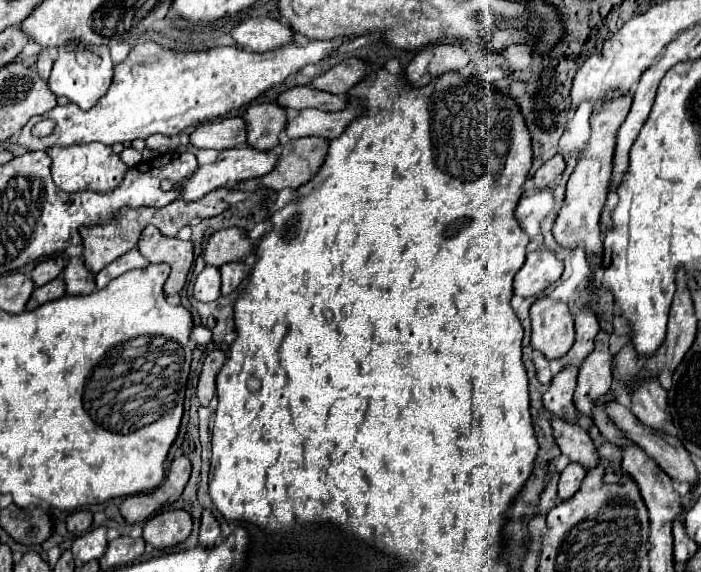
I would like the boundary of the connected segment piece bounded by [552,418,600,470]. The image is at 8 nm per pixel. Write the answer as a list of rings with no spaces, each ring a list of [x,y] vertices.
[[[560,418],[552,420],[552,428],[556,444],[564,456],[568,456],[572,462],[582,464],[586,470],[598,466],[600,454],[586,430],[582,430],[578,424],[568,424]]]

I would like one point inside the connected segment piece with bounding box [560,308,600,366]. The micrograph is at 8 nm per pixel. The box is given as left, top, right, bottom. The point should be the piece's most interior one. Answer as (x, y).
(587, 327)

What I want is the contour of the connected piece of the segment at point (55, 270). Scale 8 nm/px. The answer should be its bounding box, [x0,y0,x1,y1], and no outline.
[32,256,66,286]

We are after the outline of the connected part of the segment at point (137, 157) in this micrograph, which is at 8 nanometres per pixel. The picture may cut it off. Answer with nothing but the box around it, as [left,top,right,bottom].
[119,147,142,167]

